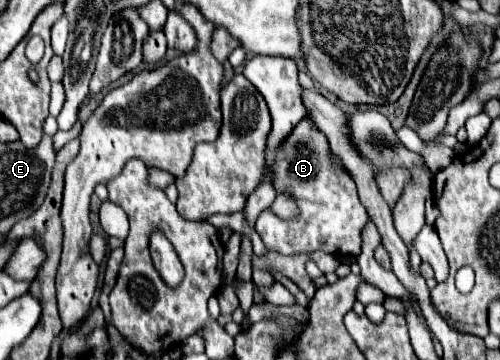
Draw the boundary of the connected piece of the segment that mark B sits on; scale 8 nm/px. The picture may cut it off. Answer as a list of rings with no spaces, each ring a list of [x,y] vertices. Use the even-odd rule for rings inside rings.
[[[303,118],[293,128],[289,138],[285,138],[285,142],[277,148],[271,184],[275,186],[277,194],[293,194],[299,214],[297,218],[287,220],[275,216],[271,210],[263,210],[259,214],[257,234],[269,250],[281,254],[325,250],[335,258],[361,254],[361,236],[367,222],[365,208],[359,202],[357,188],[349,172],[329,162],[329,142],[315,122],[311,122],[311,118]]]

